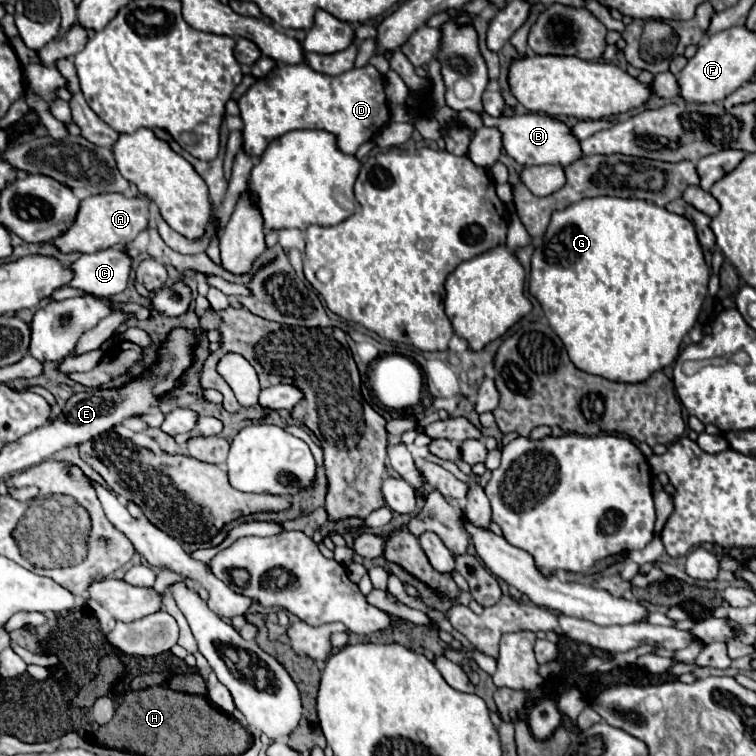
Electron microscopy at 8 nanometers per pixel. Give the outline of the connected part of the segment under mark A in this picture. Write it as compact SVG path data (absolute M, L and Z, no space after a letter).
M124 194L88 196L80 202L80 210L74 224L64 234L54 238L54 246L64 254L70 252L92 254L112 248L116 244L128 246L148 226L148 218L150 218L150 200L146 196L136 198L126 198Z

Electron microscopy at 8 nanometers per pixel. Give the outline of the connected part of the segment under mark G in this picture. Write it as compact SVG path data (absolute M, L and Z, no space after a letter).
M584 198L582 202L576 202L574 206L568 206L566 210L560 210L560 212L552 214L550 226L544 234L544 244L540 248L536 248L534 256L532 256L530 294L536 296L538 302L542 304L542 310L544 310L548 322L550 322L552 330L558 334L558 338L562 338L562 342L566 346L566 352L570 354L570 360L574 362L574 366L578 366L578 370L602 376L602 378L612 380L612 382L636 384L636 382L644 382L654 372L670 366L676 360L684 336L694 328L694 324L698 320L702 302L704 302L706 292L708 292L708 278L710 278L710 270L706 266L704 252L698 244L694 226L688 218L672 214L666 208L660 208L660 206L654 206L652 202L642 202L642 200Z

